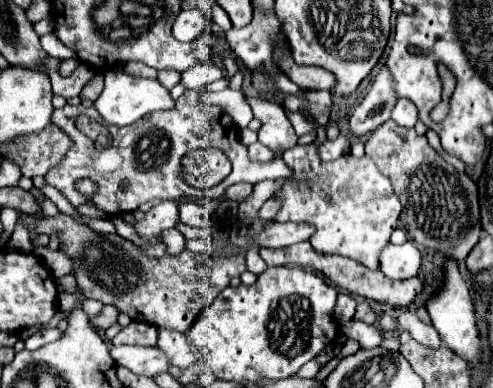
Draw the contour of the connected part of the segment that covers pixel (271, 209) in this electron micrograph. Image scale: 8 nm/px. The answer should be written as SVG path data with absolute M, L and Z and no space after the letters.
M268 199L268 201L264 203L264 207L258 211L258 219L260 219L260 221L270 221L270 219L274 219L274 215L276 215L278 209L280 209L278 201L276 201L276 199Z

